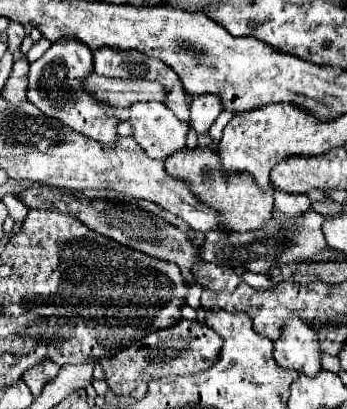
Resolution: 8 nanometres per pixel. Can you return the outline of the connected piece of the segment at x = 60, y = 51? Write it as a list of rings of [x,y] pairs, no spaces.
[[[60,38],[46,50],[42,58],[38,58],[36,62],[30,62],[28,100],[46,116],[54,116],[62,120],[66,126],[74,128],[76,132],[110,146],[116,142],[116,136],[118,136],[116,134],[118,120],[102,102],[98,102],[94,96],[90,96],[82,88],[82,80],[90,72],[92,72],[92,50],[80,40]]]

